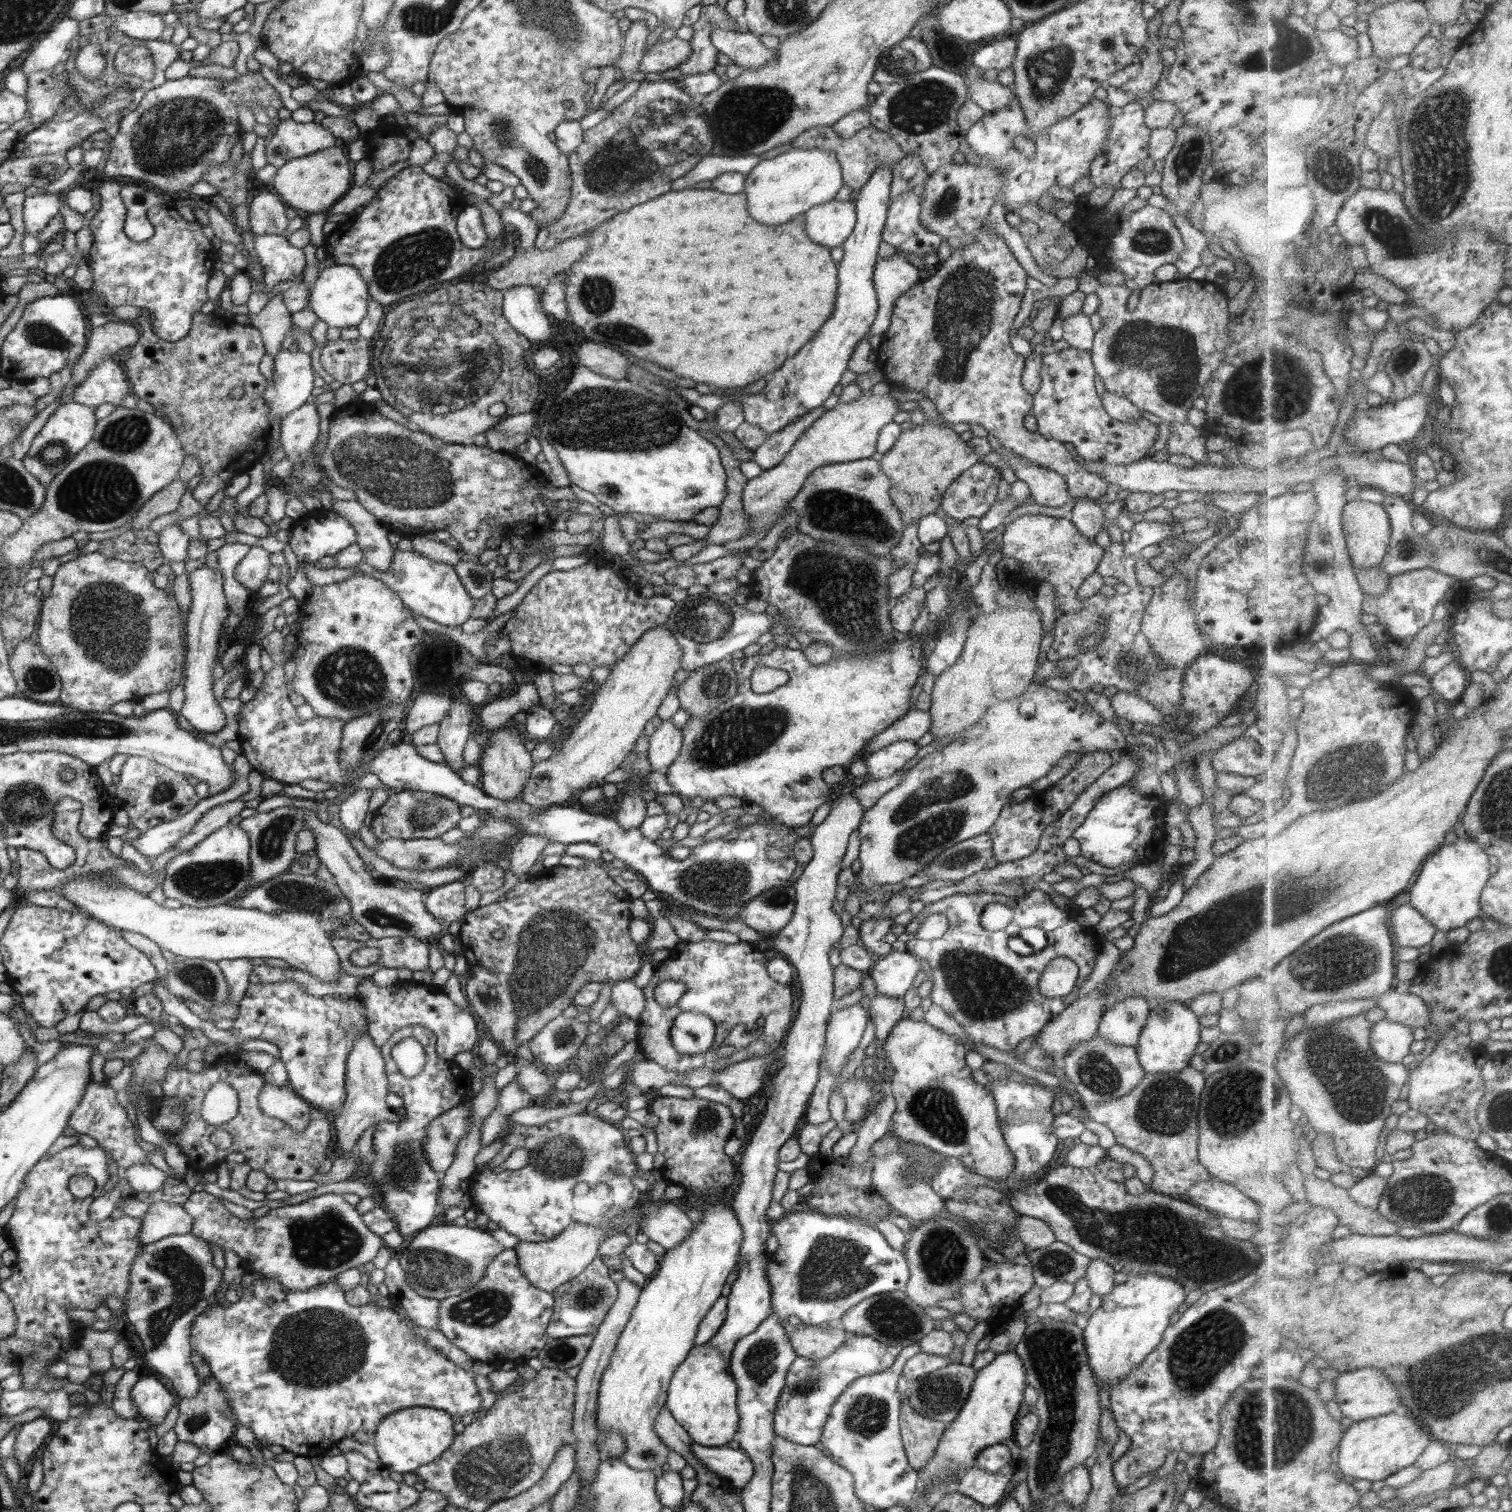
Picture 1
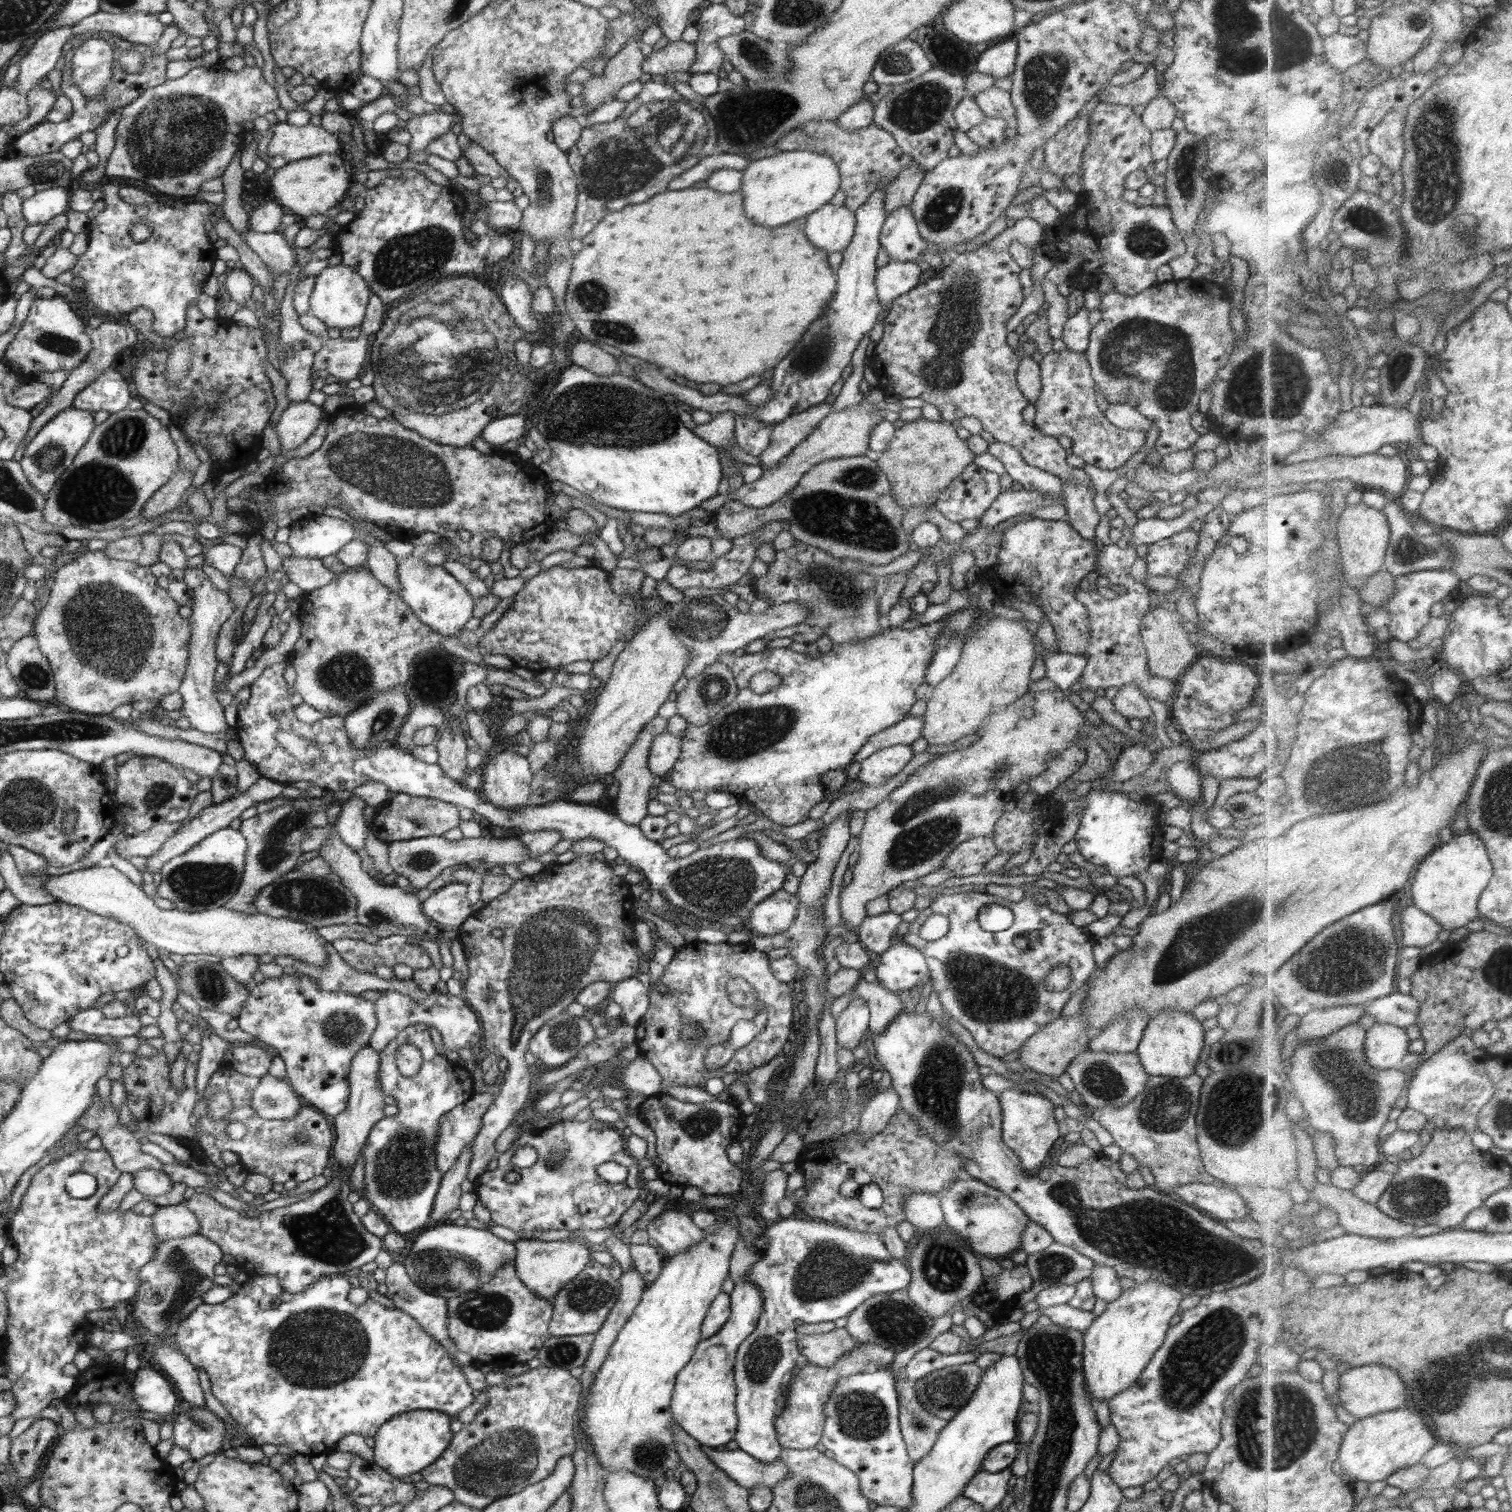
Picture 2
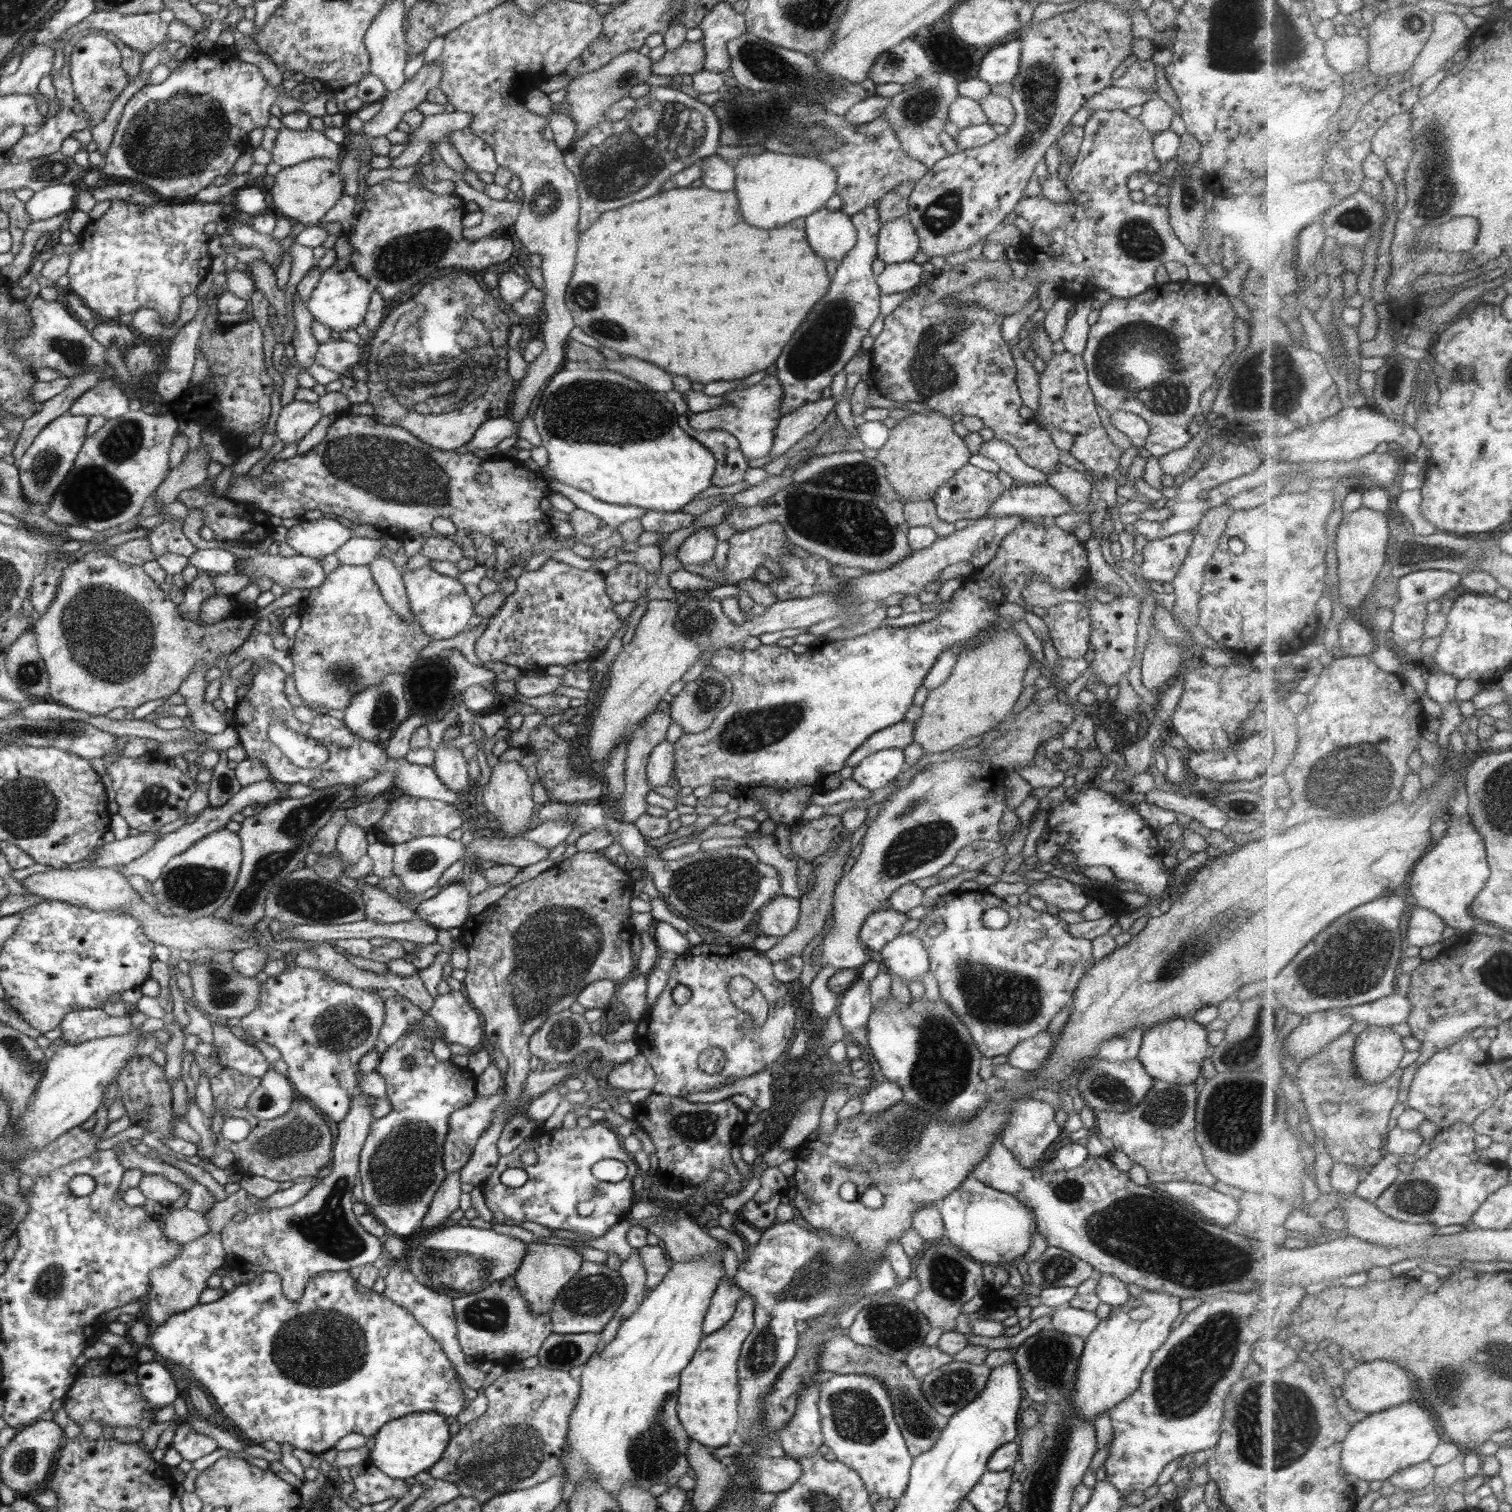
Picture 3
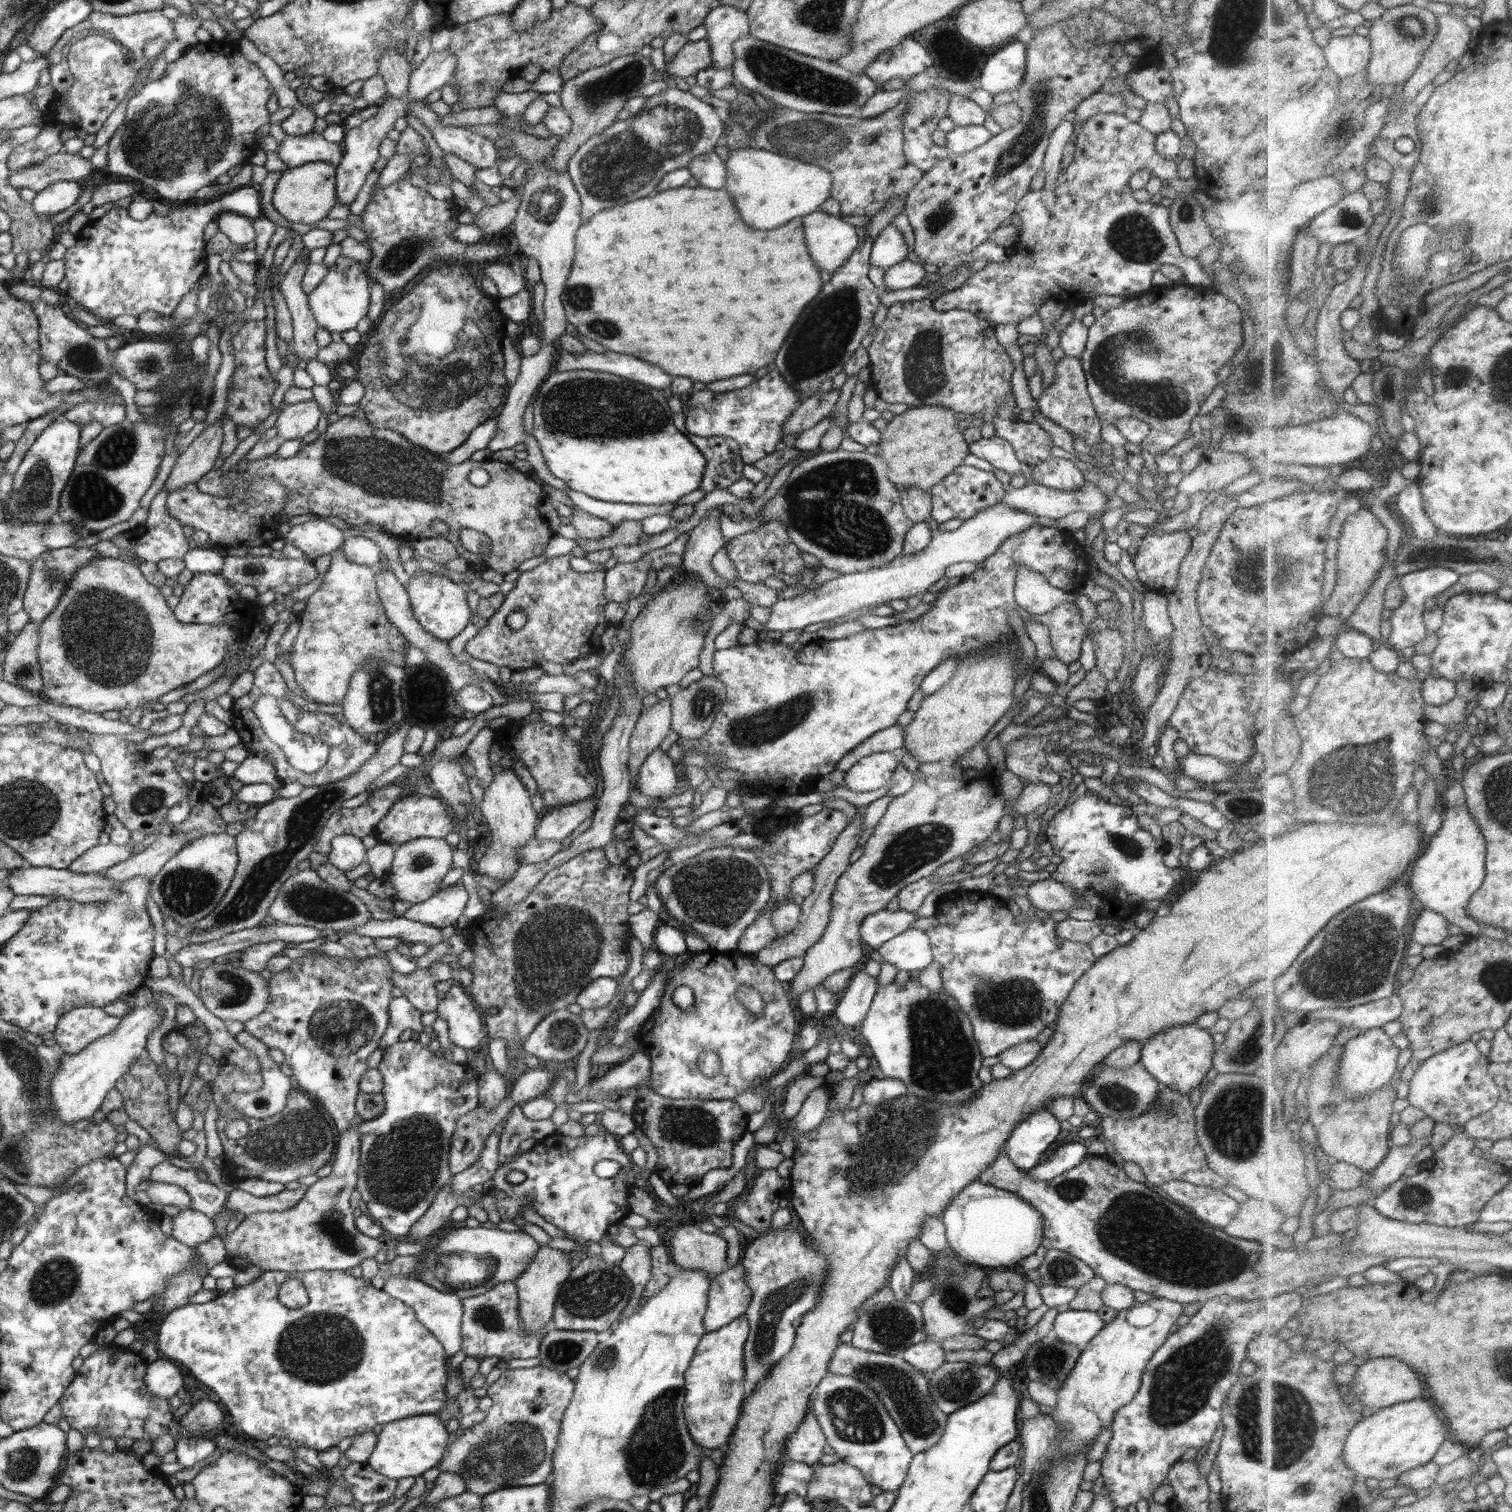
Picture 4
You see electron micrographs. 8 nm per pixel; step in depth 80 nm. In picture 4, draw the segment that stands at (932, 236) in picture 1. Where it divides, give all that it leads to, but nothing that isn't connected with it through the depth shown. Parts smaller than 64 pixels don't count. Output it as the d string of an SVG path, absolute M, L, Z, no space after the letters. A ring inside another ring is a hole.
M888 225L874 239L869 261L870 265L886 271L894 264L908 260L906 254L908 254L908 245L902 233L894 225Z

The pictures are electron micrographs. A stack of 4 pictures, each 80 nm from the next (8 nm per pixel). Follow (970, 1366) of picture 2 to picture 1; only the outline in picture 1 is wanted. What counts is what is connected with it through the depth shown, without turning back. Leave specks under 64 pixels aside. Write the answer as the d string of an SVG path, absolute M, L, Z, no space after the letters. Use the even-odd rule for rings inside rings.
M961 1363L951 1364L932 1374L910 1381L907 1397L918 1413L949 1425L958 1416L959 1409L969 1397L974 1377L976 1377L976 1370L972 1366L964 1366Z

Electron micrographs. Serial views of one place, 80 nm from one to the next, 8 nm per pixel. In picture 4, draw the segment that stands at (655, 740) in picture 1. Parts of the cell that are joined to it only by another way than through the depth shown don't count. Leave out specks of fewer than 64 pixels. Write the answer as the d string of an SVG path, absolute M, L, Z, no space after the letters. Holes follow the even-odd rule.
M660 748L652 751L640 768L640 776L638 776L640 793L660 800L664 795L672 795L678 784L678 774L676 774L678 767L679 765Z

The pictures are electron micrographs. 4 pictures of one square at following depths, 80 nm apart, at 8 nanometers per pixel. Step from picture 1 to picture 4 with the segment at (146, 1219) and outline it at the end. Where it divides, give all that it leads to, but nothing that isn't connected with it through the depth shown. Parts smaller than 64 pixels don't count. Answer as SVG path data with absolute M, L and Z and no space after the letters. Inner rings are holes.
M196 1209L182 1210L173 1217L172 1237L190 1246L200 1247L202 1243L216 1237L215 1222L202 1212Z

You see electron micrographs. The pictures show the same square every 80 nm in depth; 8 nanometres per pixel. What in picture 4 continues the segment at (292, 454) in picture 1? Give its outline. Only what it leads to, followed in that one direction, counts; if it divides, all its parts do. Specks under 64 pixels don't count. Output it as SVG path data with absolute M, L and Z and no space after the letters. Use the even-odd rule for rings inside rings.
M314 399L287 405L276 421L277 434L283 436L285 440L303 438L312 430L316 430L321 416L322 410Z

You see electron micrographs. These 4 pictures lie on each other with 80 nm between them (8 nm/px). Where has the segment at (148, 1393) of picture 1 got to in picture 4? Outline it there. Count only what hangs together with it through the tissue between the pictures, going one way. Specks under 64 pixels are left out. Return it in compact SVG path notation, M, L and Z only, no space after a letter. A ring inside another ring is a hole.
M158 1358L148 1363L144 1384L155 1397L170 1399L183 1387L184 1376L170 1359Z

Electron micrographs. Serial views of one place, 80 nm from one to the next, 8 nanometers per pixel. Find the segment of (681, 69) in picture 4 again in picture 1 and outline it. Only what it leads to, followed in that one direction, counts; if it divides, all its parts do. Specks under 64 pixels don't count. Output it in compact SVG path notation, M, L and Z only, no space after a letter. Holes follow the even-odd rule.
M673 37L663 43L657 42L650 49L646 49L638 71L647 75L678 69L678 66L684 64L691 54L691 41Z

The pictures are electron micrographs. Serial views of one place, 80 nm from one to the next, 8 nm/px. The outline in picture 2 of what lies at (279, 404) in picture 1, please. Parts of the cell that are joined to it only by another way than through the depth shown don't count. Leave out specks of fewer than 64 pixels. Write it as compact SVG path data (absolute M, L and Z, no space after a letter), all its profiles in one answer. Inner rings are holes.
M306 347L299 353L290 354L288 363L281 365L282 376L288 381L286 396L289 404L307 401L308 394L313 390L310 378L313 376L314 359L314 350Z

